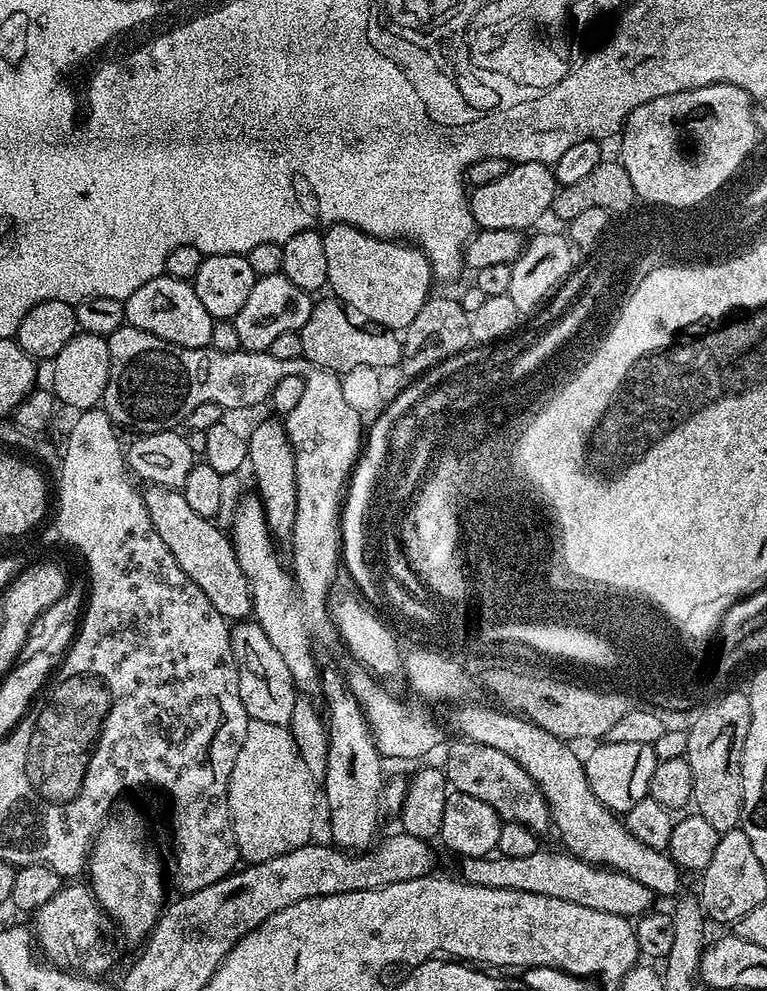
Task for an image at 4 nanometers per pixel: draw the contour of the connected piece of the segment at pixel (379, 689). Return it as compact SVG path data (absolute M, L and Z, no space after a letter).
M355 670L346 676L346 683L352 697L360 704L360 709L364 711L364 717L368 719L368 727L372 729L372 736L376 739L376 748L379 750L381 757L389 758L388 756L396 756L399 752L405 752L408 756L424 756L436 743L440 740L440 732L419 712L418 709L408 709L402 704L398 697L391 696L386 689L383 688L383 683L378 682L377 677L373 676L366 670Z

